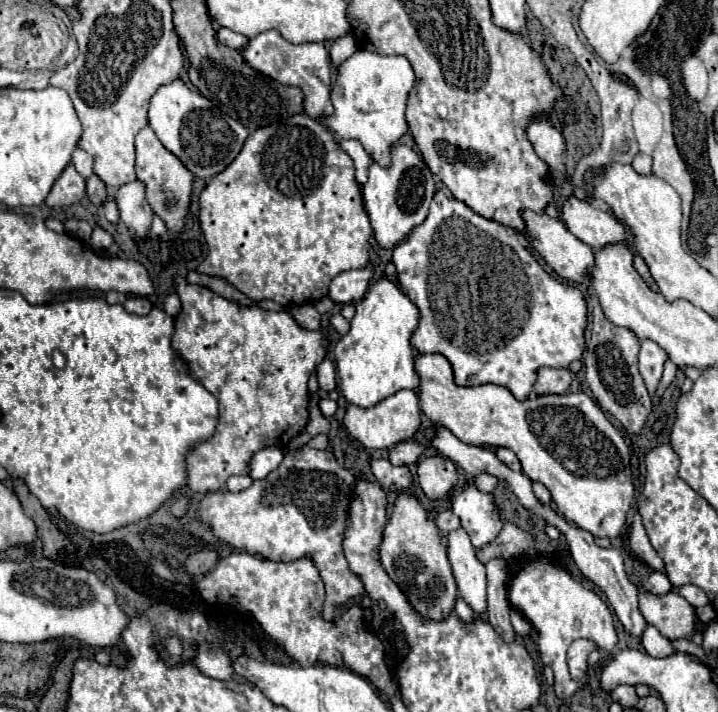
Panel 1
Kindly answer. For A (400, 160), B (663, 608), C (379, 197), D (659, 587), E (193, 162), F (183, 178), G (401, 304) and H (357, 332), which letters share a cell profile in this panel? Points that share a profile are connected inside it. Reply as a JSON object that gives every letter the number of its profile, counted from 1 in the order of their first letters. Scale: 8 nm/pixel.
{"A":1,"B":2,"C":1,"D":3,"E":4,"F":5,"G":6,"H":6}

